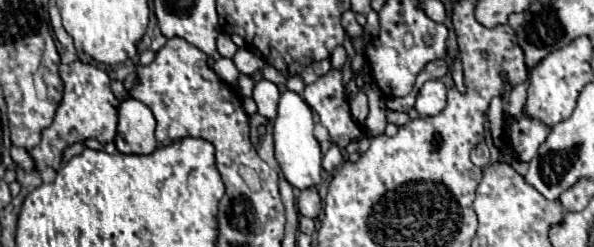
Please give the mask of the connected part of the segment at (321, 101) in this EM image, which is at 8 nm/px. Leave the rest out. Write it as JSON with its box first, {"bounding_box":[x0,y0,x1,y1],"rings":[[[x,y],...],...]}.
{"bounding_box":[303,70,361,148],"rings":[[[331,70],[303,92],[305,102],[319,116],[319,122],[329,130],[331,140],[345,148],[351,140],[361,138],[361,128],[353,122],[349,100],[341,82],[341,70]]]}

